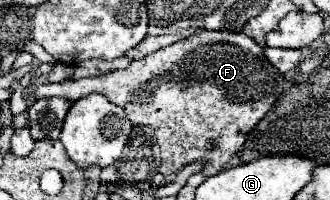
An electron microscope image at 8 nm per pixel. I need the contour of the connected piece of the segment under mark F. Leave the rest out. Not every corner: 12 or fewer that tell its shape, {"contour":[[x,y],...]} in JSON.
{"contour":[[195,32],[97,78],[155,128],[167,178],[217,174],[285,78],[241,32]]}

